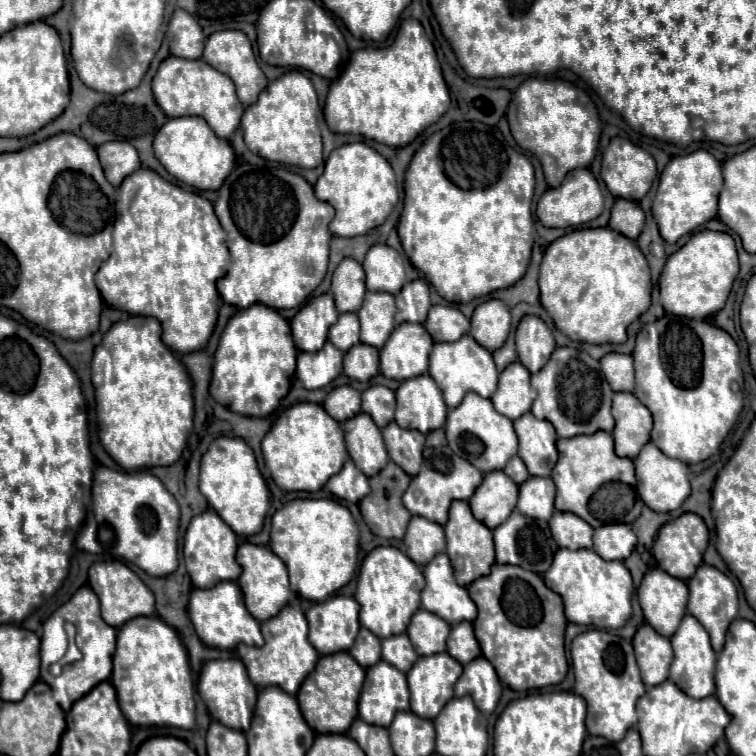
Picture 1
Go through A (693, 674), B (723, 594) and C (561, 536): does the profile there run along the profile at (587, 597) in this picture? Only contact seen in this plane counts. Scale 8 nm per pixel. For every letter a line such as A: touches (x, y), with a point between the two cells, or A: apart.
A: apart
B: apart
C: touches (575, 549)

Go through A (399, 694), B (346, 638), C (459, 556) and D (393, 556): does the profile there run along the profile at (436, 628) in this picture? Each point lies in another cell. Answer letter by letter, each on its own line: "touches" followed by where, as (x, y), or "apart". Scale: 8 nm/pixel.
A: apart
B: apart
C: apart
D: touches (410, 619)

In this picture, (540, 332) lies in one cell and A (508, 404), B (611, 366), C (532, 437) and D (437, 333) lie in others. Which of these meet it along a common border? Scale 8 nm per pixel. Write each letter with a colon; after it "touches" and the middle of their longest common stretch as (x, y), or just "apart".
A: touches (524, 366)
B: apart
C: apart
D: apart

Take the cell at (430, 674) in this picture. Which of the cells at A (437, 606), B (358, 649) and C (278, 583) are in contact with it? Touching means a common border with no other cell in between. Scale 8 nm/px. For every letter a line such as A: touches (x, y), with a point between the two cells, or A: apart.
A: apart
B: apart
C: apart

